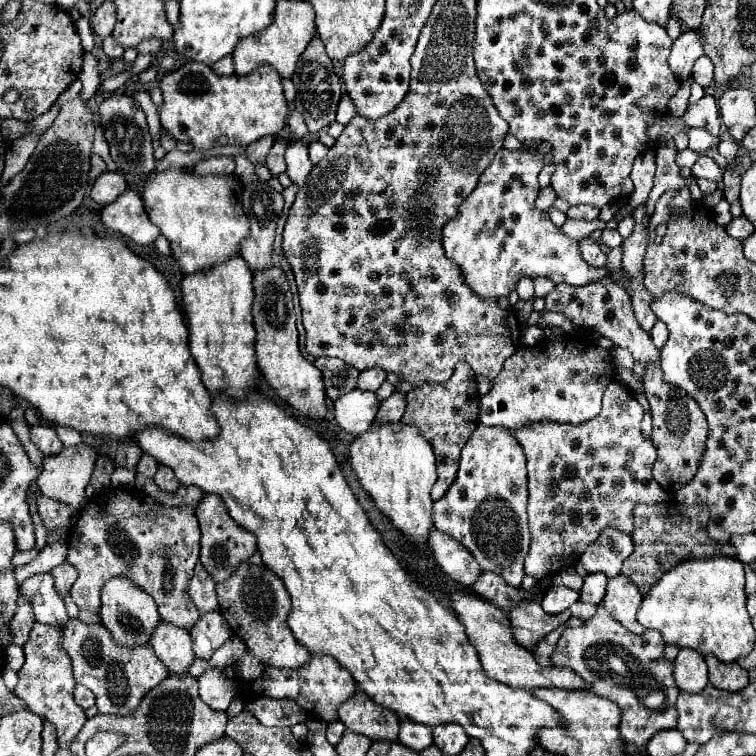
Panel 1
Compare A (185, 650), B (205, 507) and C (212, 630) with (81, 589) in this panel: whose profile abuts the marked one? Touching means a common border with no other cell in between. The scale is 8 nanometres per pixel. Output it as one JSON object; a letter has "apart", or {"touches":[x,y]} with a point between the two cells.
{"A":{"touches":[175,626]},"B":{"touches":[200,533]},"C":{"touches":[195,623]}}

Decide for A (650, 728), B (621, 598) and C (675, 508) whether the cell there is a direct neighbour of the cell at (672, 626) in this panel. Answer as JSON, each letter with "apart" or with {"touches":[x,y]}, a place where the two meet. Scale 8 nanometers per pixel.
{"A":{"touches":[659,633]},"B":{"touches":[636,615]},"C":{"touches":[687,560]}}

